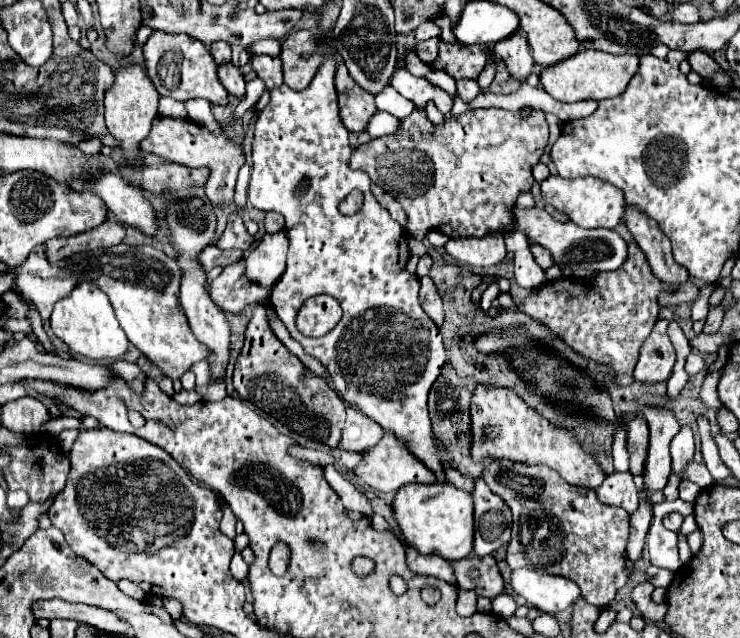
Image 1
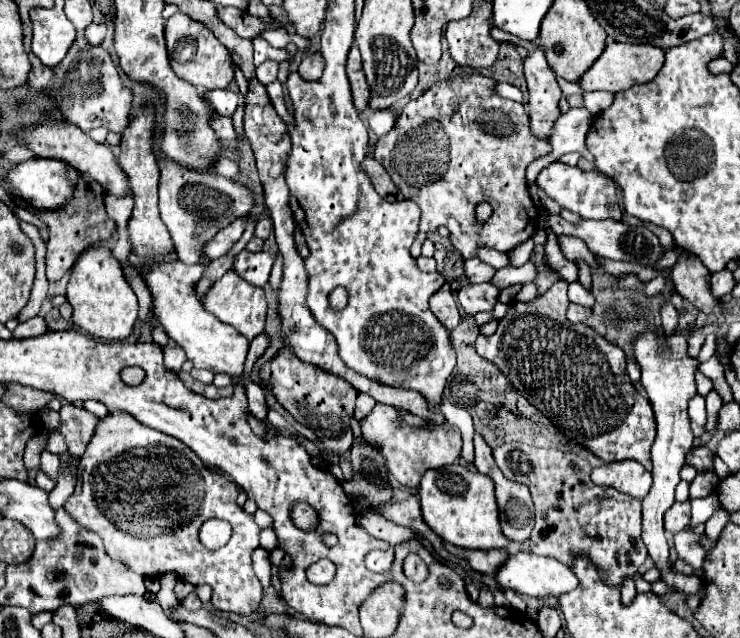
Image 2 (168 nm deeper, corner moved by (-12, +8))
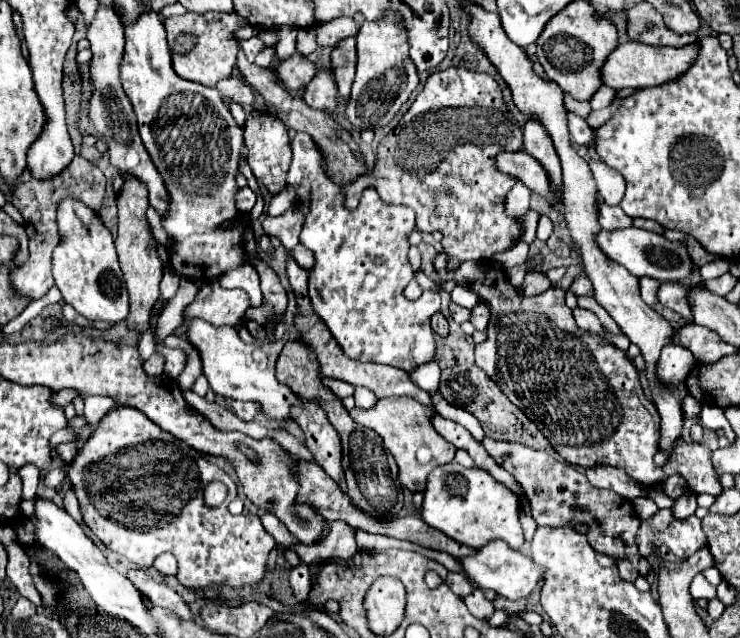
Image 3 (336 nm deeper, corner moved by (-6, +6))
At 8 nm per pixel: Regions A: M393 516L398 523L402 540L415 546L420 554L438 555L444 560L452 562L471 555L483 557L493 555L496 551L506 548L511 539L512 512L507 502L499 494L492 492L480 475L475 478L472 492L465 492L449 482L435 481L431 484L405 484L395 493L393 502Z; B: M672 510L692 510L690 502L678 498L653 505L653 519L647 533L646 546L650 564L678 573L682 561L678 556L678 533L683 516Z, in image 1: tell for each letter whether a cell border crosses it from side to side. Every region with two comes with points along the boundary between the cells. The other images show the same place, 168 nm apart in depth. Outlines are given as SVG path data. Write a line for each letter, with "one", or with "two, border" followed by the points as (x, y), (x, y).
A: two, border (471, 492), (474, 521), (473, 554)
B: two, border (671, 512), (668, 512), (661, 519), (661, 523), (668, 529), (676, 531)

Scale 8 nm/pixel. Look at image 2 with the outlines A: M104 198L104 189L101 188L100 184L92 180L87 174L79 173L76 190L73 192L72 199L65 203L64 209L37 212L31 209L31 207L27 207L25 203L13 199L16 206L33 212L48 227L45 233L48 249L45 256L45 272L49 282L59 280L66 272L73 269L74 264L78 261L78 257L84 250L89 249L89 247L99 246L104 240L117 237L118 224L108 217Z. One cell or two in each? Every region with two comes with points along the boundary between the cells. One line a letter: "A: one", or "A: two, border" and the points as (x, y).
A: one

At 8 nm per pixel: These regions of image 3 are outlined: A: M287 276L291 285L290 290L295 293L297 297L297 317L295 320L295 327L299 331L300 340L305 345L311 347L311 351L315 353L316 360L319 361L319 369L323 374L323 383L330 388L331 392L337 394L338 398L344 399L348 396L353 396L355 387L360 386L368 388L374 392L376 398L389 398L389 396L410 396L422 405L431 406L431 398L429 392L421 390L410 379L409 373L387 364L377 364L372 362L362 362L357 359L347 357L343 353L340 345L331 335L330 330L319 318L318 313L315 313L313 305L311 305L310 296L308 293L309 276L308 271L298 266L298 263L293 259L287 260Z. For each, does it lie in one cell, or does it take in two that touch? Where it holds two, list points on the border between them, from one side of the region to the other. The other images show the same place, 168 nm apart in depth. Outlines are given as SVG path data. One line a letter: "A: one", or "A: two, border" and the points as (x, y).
A: two, border (323, 377), (334, 377), (352, 383), (355, 386)

